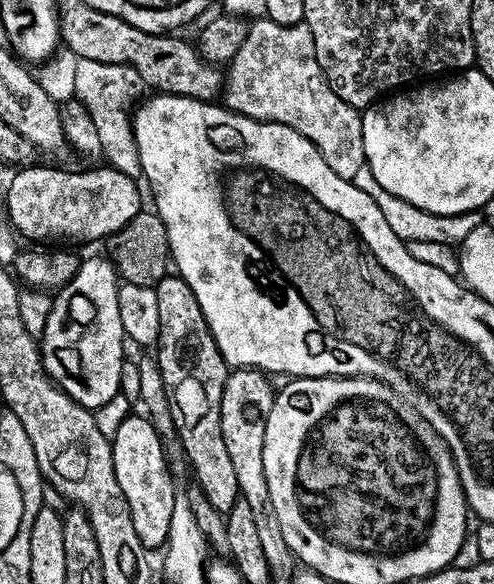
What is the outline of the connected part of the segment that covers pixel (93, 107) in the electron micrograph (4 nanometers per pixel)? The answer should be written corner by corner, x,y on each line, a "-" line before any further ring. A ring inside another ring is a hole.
80,59
77,73
74,74
74,88
75,99
80,100
86,106
87,112
94,121
94,126
97,127
103,159
106,158
105,161
122,174
135,180
139,179
143,175
141,158
133,136
130,110
128,112
127,108
131,109
145,95
146,89
141,75
125,65

